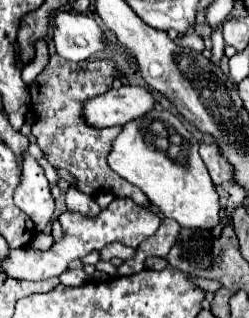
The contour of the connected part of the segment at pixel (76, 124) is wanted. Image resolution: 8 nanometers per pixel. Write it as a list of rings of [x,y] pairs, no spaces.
[[[59,55],[49,59],[49,65],[43,73],[29,85],[31,105],[33,105],[33,129],[31,133],[37,137],[37,143],[47,157],[47,161],[55,169],[65,169],[75,179],[75,187],[83,193],[95,195],[101,191],[109,191],[115,197],[131,197],[141,207],[151,207],[147,195],[135,185],[123,181],[123,177],[115,175],[115,171],[107,165],[107,153],[111,153],[111,141],[121,132],[122,127],[96,129],[83,121],[83,103],[95,95],[103,95],[111,89],[111,83],[119,71],[111,61],[67,61]]]

